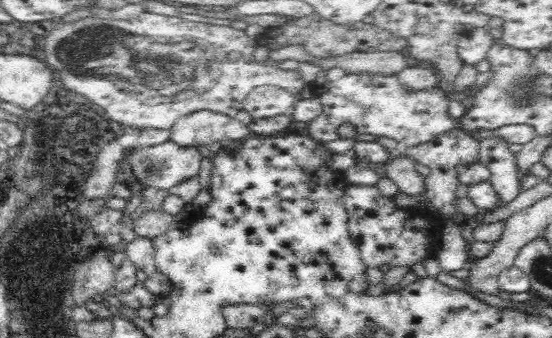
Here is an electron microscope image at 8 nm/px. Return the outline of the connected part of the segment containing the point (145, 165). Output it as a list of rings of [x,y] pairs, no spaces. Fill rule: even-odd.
[[[170,140],[132,151],[130,168],[144,189],[154,187],[168,190],[198,175],[202,163],[197,146],[180,147]]]

